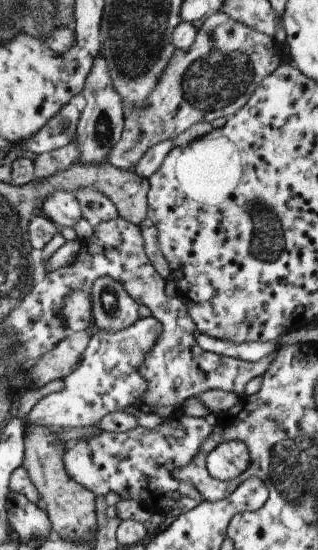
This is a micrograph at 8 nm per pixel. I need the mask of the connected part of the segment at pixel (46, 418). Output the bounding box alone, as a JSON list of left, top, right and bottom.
[24,316,161,429]

